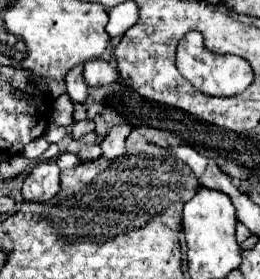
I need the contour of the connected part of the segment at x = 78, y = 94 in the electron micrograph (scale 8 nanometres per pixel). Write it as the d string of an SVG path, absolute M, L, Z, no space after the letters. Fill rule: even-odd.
M75 66L69 76L65 78L67 82L67 92L73 100L73 104L83 104L85 102L85 88L83 88L83 78L81 78L81 66ZM73 74L79 74L79 76L73 76Z

